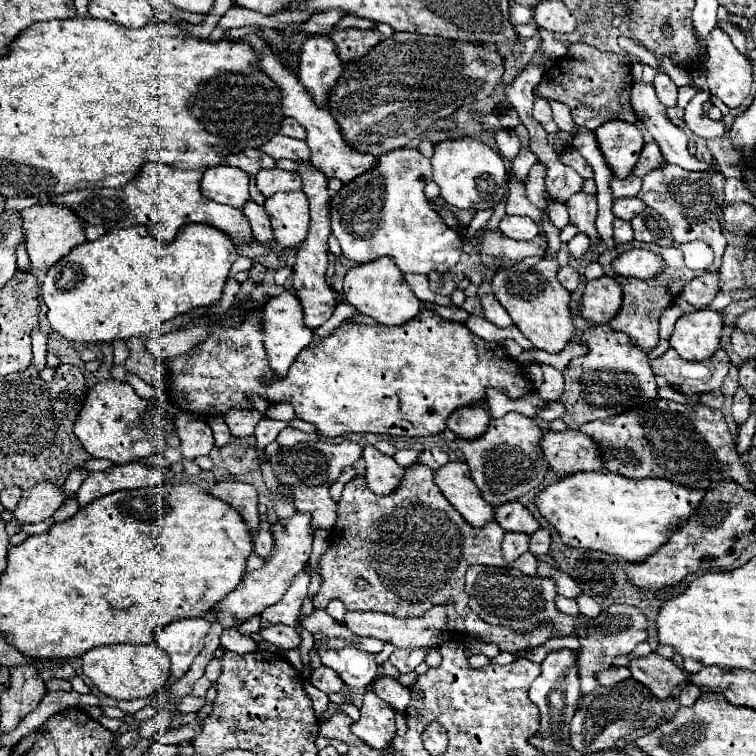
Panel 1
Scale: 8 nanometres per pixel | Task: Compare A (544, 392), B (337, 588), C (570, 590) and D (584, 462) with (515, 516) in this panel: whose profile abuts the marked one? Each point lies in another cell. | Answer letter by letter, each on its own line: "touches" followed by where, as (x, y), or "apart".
A: apart
B: touches (500, 526)
C: apart
D: apart

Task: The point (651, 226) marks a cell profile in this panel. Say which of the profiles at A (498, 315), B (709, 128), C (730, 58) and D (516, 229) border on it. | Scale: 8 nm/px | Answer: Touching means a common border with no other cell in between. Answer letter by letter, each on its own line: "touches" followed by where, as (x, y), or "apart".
A: apart
B: apart
C: apart
D: apart

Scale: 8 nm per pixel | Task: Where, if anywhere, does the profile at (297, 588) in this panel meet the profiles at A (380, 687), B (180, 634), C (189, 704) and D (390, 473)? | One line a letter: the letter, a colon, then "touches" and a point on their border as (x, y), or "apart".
A: apart
B: apart
C: apart
D: apart

